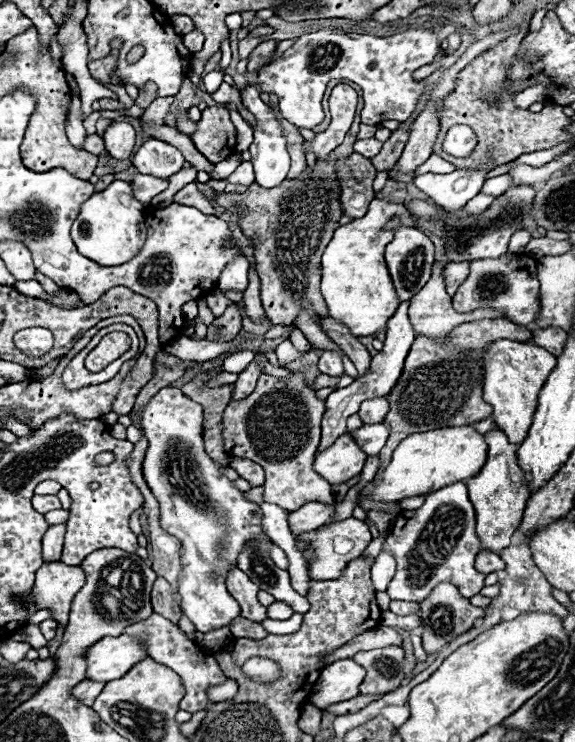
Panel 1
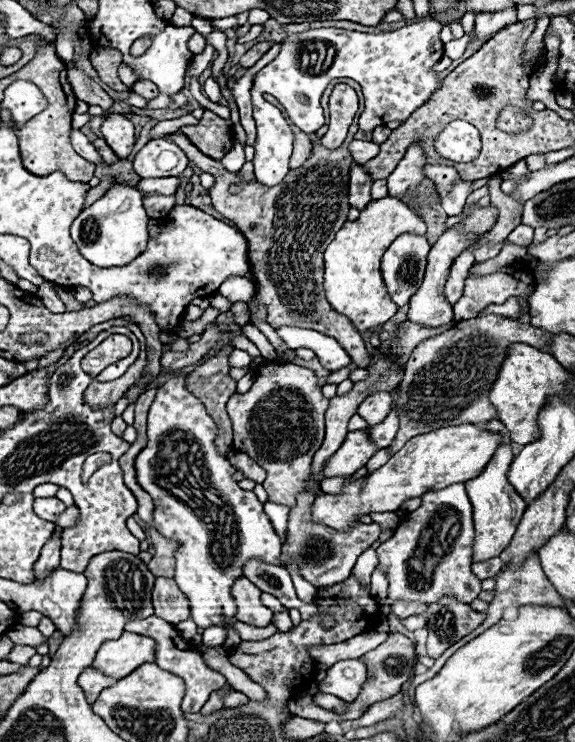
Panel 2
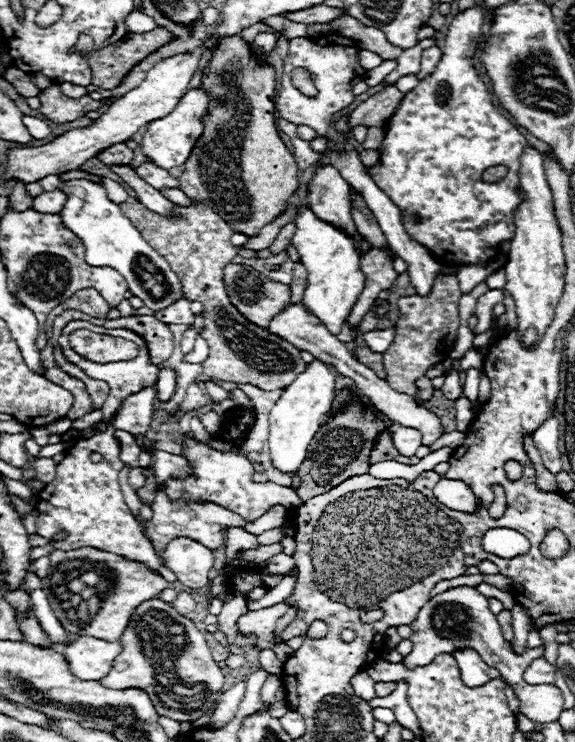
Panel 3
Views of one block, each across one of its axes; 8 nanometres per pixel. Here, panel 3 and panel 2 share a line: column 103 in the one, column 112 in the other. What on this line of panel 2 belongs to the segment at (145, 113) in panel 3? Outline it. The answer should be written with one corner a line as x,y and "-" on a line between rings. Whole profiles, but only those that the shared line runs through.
110,114
100,126
104,140
116,152
118,158
126,158
134,148
134,126
122,114

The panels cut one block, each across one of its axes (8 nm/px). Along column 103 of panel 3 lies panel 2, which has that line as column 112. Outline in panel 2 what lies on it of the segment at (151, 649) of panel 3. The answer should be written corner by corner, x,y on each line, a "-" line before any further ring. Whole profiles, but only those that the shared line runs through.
94,668
84,670
84,674
78,678
78,684
80,684
80,688
84,690
88,704
92,704
94,698
98,698
98,694
100,694
106,686
112,686
114,682
116,682
114,678
104,676
104,674
98,674

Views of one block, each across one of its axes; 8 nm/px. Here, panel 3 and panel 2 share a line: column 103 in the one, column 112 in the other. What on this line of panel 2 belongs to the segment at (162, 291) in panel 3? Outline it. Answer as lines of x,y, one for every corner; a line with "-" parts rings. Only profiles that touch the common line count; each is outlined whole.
114,184
100,200
90,204
72,222
72,240
80,254
94,266
110,268
132,262
148,242
148,214
142,206
142,194
128,184

